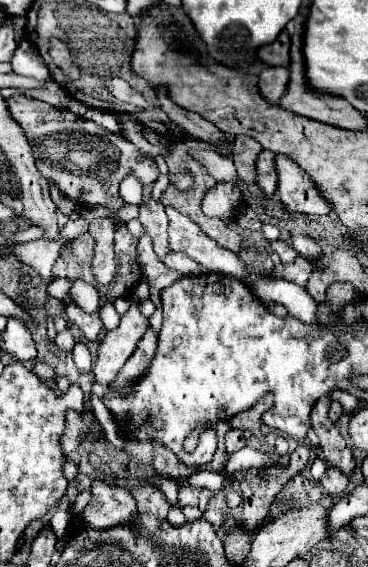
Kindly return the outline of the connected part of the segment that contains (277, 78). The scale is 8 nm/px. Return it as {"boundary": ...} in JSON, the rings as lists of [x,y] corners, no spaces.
{"boundary":[[[265,68],[259,74],[259,90],[261,96],[267,102],[279,102],[279,98],[283,96],[285,88],[287,88],[287,80],[289,80],[289,70],[287,68]]]}

